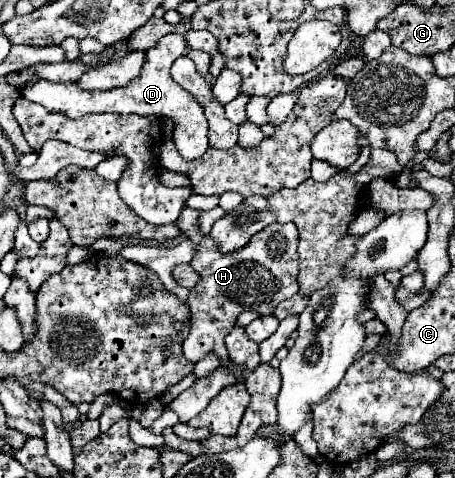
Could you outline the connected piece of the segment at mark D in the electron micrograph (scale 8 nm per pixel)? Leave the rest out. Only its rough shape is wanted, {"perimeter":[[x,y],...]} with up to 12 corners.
{"perimeter":[[146,50],[124,88],[42,80],[22,96],[48,112],[168,116],[186,160],[208,150],[199,102],[170,76],[172,50]]}

